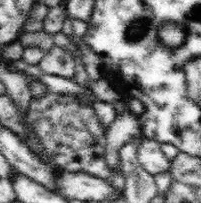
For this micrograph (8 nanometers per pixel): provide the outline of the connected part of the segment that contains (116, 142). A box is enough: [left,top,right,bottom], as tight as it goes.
[105,106,143,170]

